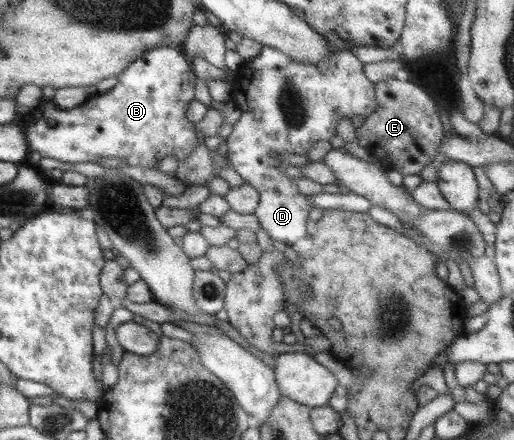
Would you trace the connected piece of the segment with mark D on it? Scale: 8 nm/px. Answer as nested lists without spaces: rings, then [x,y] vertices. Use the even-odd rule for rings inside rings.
[[[262,45],[255,57],[246,59],[244,67],[234,72],[233,86],[244,95],[243,105],[246,105],[246,110],[240,110],[238,122],[232,125],[232,131],[225,138],[228,149],[225,156],[232,168],[242,177],[242,181],[258,191],[258,204],[253,214],[272,241],[280,241],[284,245],[298,245],[298,241],[306,235],[308,212],[314,207],[310,196],[300,194],[296,190],[294,180],[286,177],[286,164],[279,159],[279,155],[294,152],[304,156],[305,150],[316,141],[329,142],[331,136],[336,135],[338,119],[359,114],[365,118],[374,111],[375,90],[373,84],[362,74],[363,65],[351,51],[334,46],[330,46],[330,55],[326,61],[312,65],[298,63],[286,53]]]

